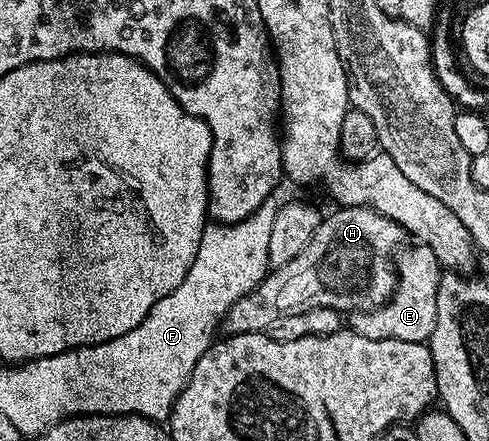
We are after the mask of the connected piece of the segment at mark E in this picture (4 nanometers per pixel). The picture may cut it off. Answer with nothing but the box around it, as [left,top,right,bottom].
[349,243,441,343]

